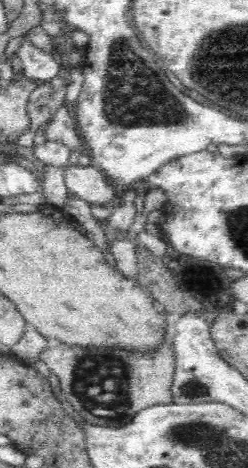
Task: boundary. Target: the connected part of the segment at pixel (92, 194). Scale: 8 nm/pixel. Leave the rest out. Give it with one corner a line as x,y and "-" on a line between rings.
91,165
63,166
63,182
69,192
77,194
81,200
91,204
112,207
120,196
117,188
112,188
103,178
103,173

